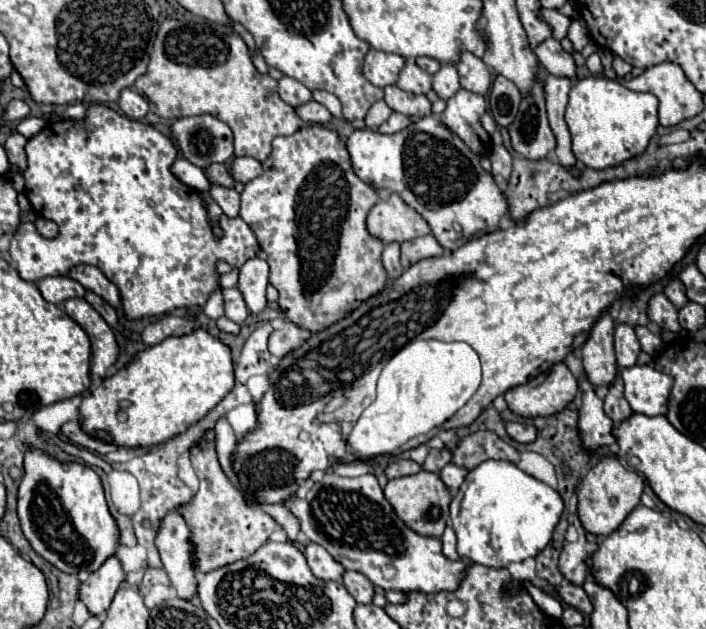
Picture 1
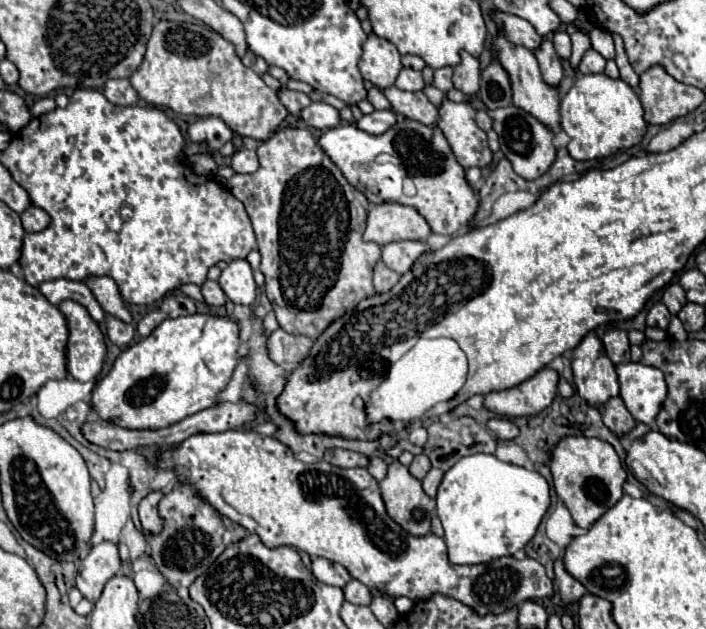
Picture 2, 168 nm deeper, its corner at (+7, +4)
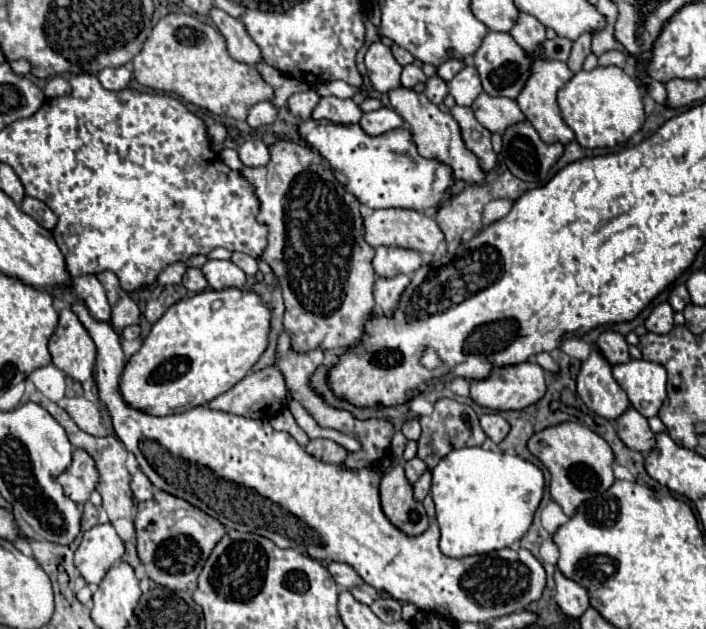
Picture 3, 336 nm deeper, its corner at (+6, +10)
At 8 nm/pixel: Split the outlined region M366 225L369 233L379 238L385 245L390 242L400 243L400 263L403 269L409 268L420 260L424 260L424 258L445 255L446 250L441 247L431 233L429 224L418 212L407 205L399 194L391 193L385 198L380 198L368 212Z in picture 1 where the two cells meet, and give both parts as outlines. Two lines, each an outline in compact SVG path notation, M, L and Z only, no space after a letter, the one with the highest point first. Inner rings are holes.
M396 193L380 198L375 203L375 206L371 207L366 218L366 225L369 233L379 238L385 245L390 242L402 243L431 233L429 224L425 222L425 219L418 212L415 212L411 206L407 205L403 198Z
M429 233L400 243L400 263L406 269L424 258L443 256L445 252L435 236Z

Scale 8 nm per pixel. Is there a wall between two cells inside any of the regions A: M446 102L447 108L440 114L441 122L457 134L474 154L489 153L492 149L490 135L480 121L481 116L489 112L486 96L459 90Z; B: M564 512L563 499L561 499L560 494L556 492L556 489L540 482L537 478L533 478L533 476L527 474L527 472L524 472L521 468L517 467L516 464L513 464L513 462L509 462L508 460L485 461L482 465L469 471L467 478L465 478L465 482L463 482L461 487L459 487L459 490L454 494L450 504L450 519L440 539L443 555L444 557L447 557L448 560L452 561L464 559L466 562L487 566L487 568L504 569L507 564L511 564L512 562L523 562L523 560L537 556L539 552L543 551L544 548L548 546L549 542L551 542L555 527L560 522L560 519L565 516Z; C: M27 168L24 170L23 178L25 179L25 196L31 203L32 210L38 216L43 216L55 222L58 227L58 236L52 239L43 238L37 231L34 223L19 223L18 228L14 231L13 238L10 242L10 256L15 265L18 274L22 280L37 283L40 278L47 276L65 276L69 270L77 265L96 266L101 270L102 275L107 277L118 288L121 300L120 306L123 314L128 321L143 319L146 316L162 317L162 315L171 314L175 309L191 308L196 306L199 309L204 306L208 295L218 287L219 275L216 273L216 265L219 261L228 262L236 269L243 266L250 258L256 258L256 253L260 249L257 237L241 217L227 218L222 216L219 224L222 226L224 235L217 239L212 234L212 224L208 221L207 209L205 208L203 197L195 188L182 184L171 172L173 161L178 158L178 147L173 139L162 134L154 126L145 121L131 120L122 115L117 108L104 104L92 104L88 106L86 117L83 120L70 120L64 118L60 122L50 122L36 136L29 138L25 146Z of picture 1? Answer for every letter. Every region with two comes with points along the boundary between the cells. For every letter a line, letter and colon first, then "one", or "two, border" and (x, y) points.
A: one
B: two, border (450, 520), (456, 536), (455, 550), (462, 558)
C: one

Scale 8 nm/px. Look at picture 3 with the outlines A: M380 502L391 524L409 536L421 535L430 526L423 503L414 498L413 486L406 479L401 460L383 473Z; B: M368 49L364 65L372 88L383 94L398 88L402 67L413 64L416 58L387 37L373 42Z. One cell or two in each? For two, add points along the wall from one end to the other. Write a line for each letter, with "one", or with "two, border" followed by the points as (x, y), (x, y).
A: one
B: two, border (381, 38), (391, 49), (394, 58), (402, 66)

